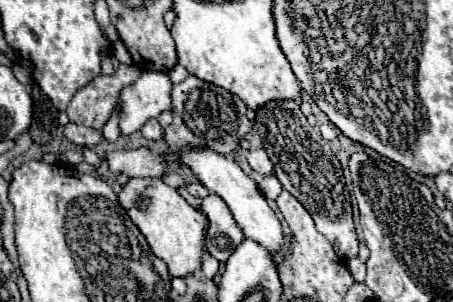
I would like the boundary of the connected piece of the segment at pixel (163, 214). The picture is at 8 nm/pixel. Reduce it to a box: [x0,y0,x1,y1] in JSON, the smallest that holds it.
[118,178,208,278]

